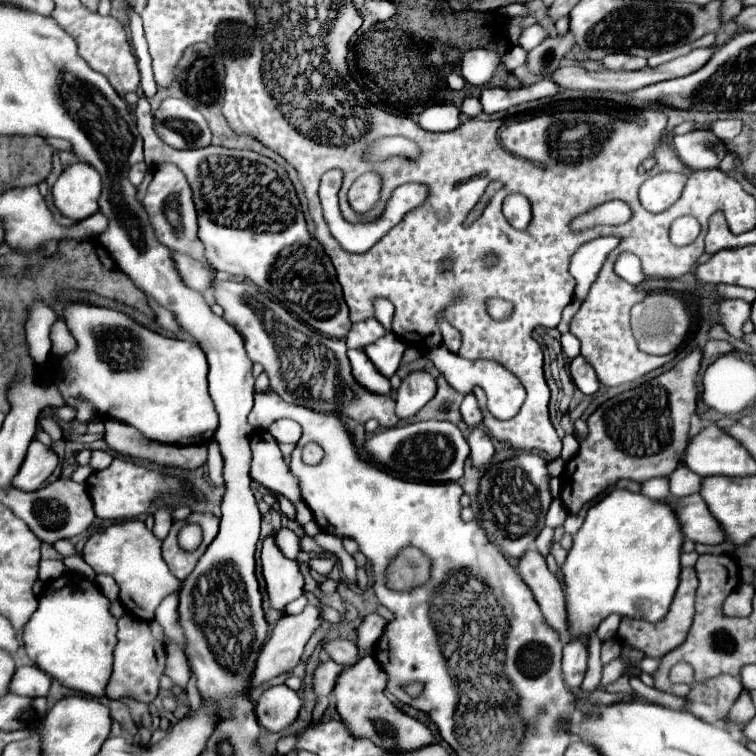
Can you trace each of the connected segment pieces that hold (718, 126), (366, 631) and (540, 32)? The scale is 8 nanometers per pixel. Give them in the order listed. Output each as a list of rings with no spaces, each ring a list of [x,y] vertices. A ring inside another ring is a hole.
[[[717,120],[713,124],[717,138],[735,138],[741,132],[741,128],[743,128],[741,120]]]
[[[369,614],[363,618],[363,622],[357,626],[357,648],[369,650],[385,630],[387,620],[381,618],[379,614]]]
[[[533,24],[533,26],[529,26],[529,28],[525,28],[523,32],[521,32],[521,36],[519,36],[519,40],[517,40],[517,44],[523,48],[523,50],[533,50],[541,40],[545,40],[545,30],[539,26],[539,24]]]

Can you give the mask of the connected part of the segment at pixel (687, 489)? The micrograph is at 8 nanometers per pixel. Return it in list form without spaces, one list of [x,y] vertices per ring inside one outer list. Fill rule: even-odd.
[[[679,466],[671,476],[669,476],[669,490],[671,490],[671,496],[689,496],[689,494],[695,494],[699,492],[699,480],[701,476],[693,474],[691,470],[687,470],[685,466]]]

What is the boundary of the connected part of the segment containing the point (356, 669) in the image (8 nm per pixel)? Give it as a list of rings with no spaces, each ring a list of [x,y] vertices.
[[[361,658],[359,664],[355,664],[353,668],[345,668],[339,674],[333,688],[333,696],[335,708],[341,720],[347,724],[347,728],[353,730],[353,734],[357,736],[371,736],[371,740],[377,742],[377,746],[383,746],[385,750],[393,752],[409,752],[413,748],[421,748],[423,744],[431,744],[431,730],[423,722],[411,718],[395,704],[391,704],[383,690],[385,672],[381,672],[381,666],[373,658]]]

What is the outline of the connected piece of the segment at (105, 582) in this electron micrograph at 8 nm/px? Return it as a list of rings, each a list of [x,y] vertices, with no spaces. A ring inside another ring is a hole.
[[[105,574],[97,576],[97,584],[99,584],[101,592],[103,592],[109,600],[115,600],[115,598],[117,598],[117,594],[119,594],[119,586],[117,586],[117,582],[115,582],[111,576],[105,576]]]

